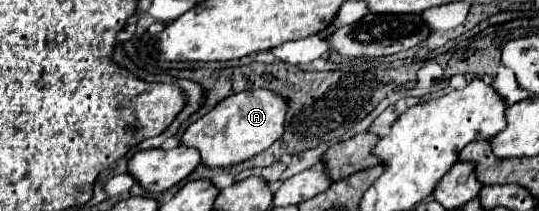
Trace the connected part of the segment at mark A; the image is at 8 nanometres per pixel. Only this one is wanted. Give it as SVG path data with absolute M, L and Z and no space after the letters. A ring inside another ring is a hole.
M267 89L243 91L219 101L207 115L191 123L181 135L181 145L197 149L205 167L231 167L271 147L283 135L285 113L287 103L283 97Z

